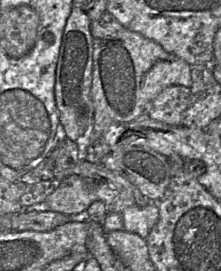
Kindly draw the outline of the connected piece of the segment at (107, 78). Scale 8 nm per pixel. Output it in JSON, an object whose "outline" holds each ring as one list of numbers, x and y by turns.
{"outline":[[123,28,107,38,94,39,93,73,90,95,94,120,90,129,77,141,79,161,86,160,89,148,113,123,132,122,146,114,148,105,166,87,190,87,191,65,167,53,160,44,140,33]]}

